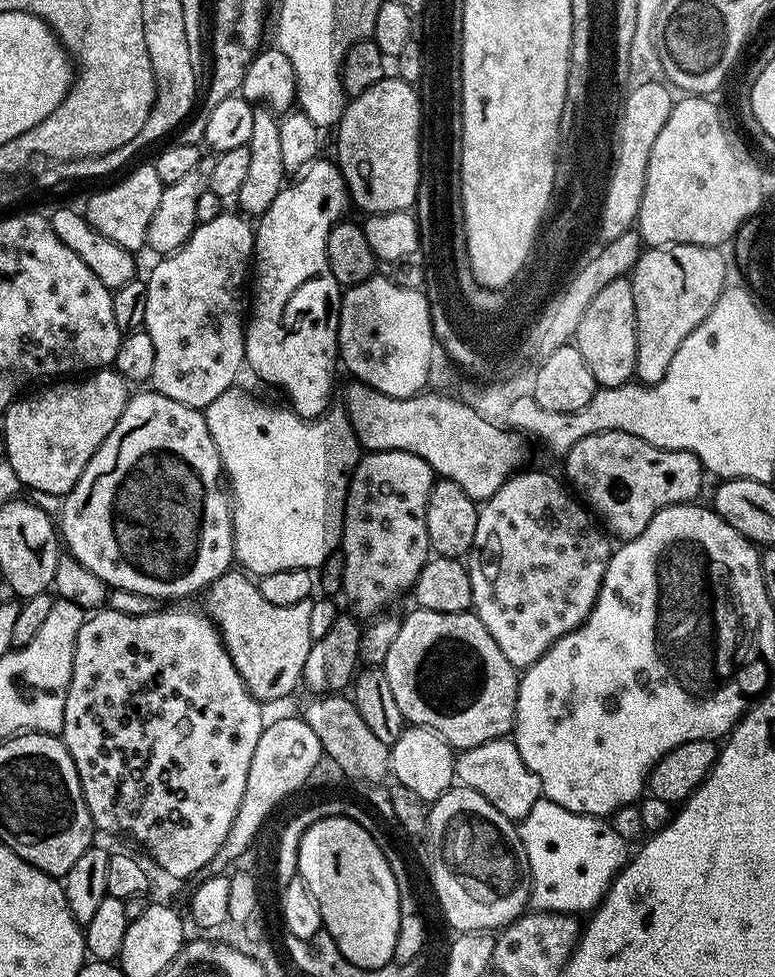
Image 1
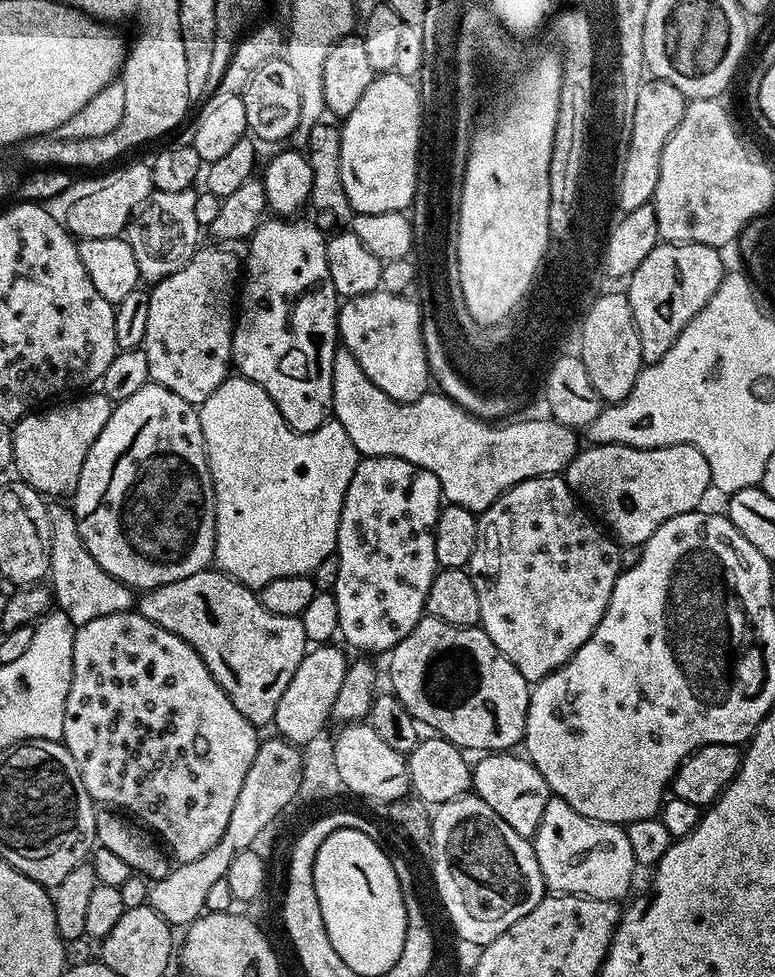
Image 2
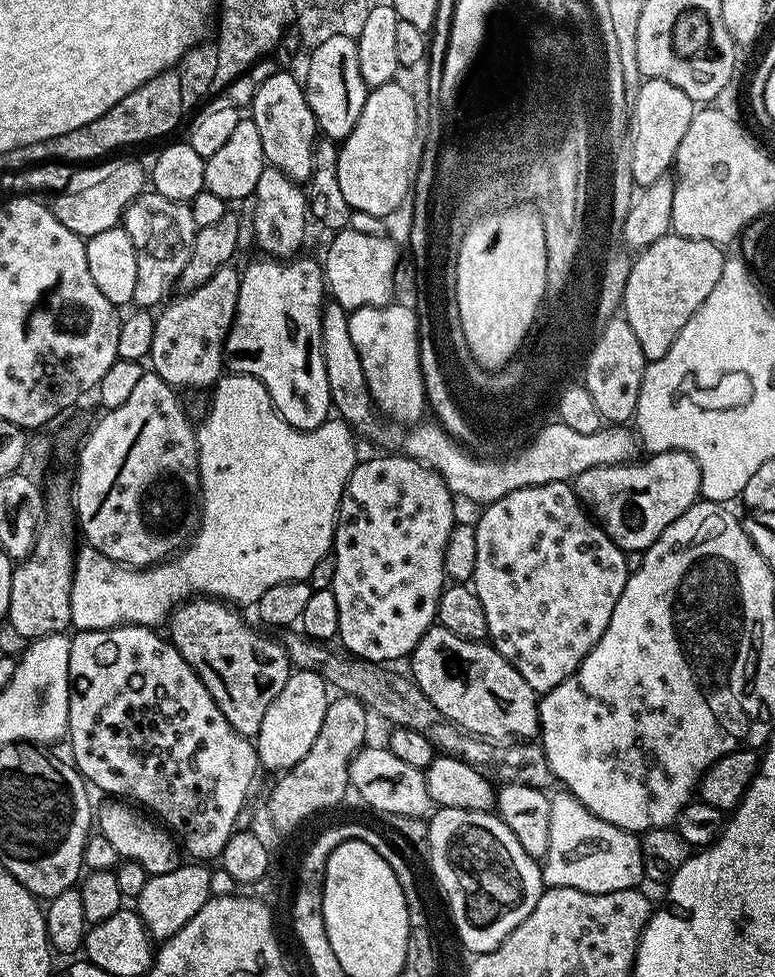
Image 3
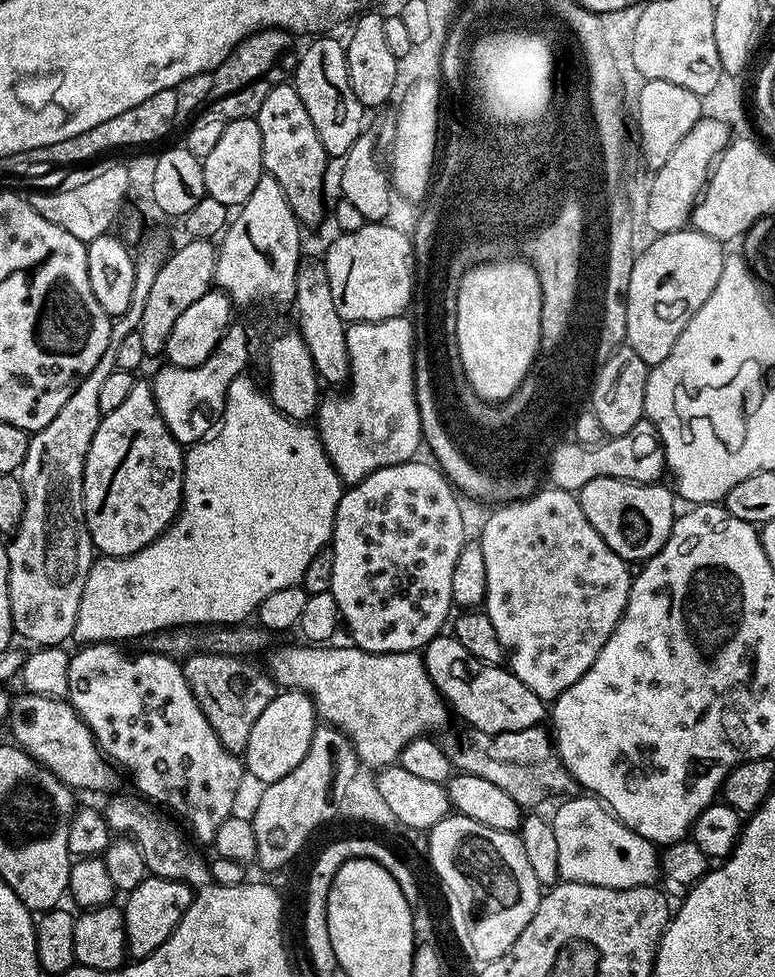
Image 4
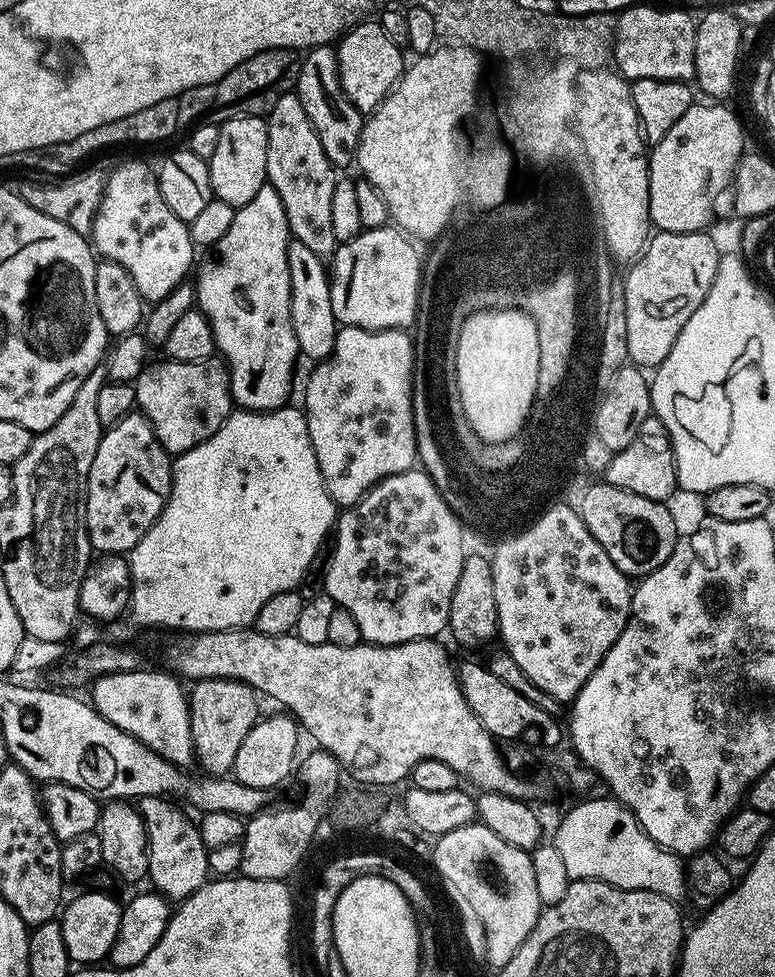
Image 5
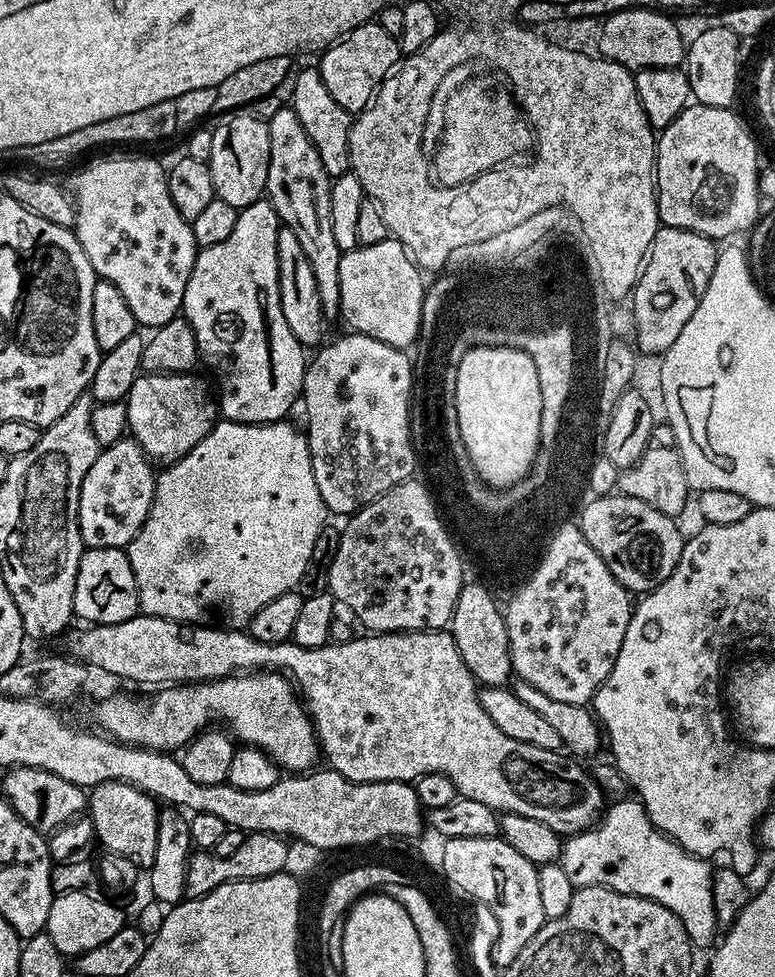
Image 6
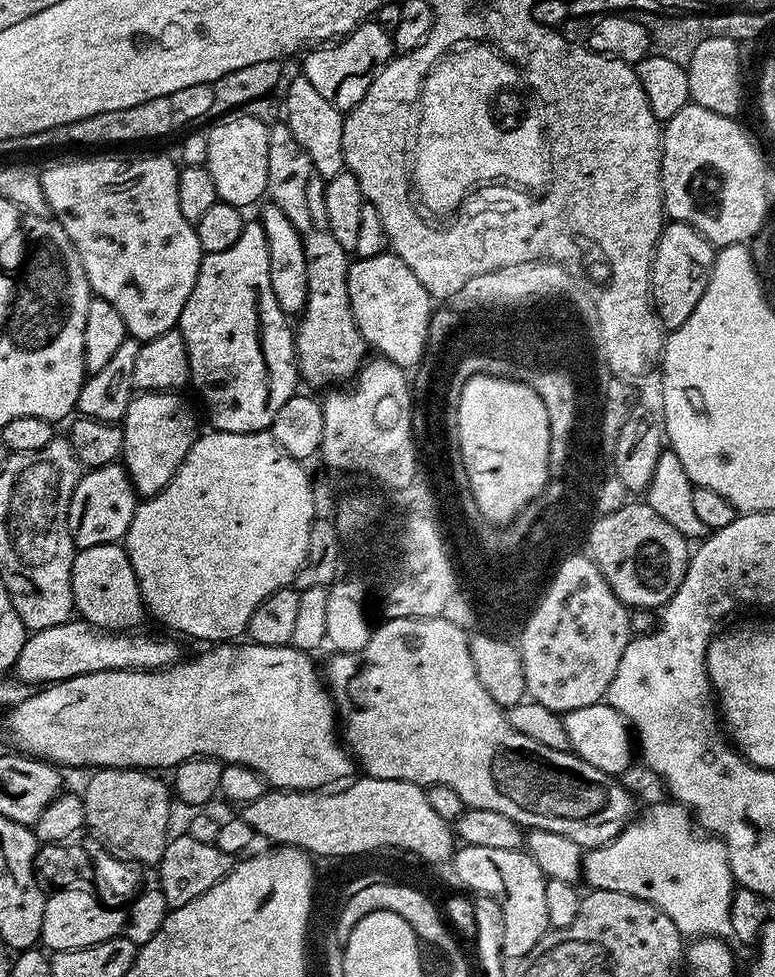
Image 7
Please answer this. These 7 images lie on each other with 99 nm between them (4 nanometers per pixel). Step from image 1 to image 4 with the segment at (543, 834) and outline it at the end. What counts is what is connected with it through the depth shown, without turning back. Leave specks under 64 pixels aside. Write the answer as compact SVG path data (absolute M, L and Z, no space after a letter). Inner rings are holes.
M591 795L573 796L565 799L561 804L564 805L550 816L554 838L558 842L558 870L561 881L573 880L607 888L637 888L643 884L652 886L657 883L657 873L660 870L657 845L642 838L637 832L631 832L618 817L606 814L604 805Z

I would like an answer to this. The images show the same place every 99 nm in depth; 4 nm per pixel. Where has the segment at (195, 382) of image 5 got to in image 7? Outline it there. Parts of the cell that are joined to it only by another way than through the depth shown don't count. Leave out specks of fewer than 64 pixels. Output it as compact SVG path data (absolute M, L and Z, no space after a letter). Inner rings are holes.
M179 391L175 392L140 392L133 395L132 401L128 404L128 409L122 421L124 430L124 455L122 463L132 485L136 488L136 495L140 498L157 496L167 484L174 478L178 466L190 454L198 435L196 429L196 412L180 397Z

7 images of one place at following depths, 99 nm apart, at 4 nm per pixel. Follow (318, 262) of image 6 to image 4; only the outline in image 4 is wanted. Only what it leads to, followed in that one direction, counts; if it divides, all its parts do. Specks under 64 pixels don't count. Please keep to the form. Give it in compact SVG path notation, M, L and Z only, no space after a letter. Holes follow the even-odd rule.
M273 83L270 94L263 101L262 108L258 110L254 119L258 122L258 130L262 130L262 162L265 173L272 176L274 182L278 182L278 186L282 186L282 194L286 194L286 202L290 202L290 210L301 225L318 223L323 216L326 216L324 171L328 168L330 157L328 151L322 146L322 138L318 138L318 130L314 130L314 121L311 120L310 113L306 111L302 98L298 98L295 83Z

